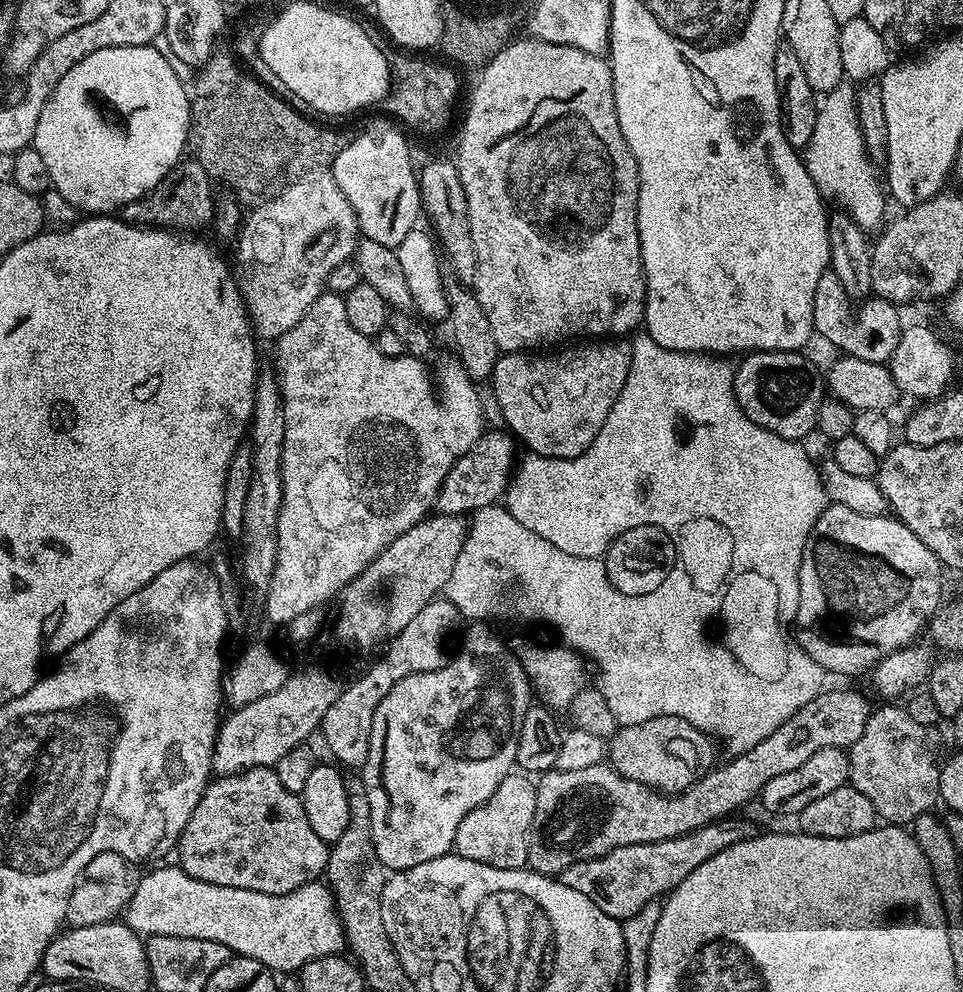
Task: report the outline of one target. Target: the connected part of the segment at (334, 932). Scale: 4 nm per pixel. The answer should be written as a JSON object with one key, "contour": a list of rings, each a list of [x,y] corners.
{"contour":[[[179,866],[156,868],[148,872],[136,888],[131,889],[128,905],[122,913],[123,923],[139,932],[141,937],[181,936],[182,938],[206,938],[206,942],[222,942],[229,953],[254,958],[271,968],[273,973],[299,973],[300,967],[308,960],[335,956],[345,951],[344,928],[336,914],[336,901],[331,888],[324,882],[313,882],[299,886],[286,894],[271,896],[254,890],[235,889],[233,886],[211,885],[198,881],[186,874]]]}

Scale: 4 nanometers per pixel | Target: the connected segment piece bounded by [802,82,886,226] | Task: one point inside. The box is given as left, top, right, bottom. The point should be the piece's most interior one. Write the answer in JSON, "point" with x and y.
{"point":[836,158]}

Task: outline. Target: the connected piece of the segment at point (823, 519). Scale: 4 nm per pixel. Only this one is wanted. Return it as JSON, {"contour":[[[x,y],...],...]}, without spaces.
{"contour":[[[829,503],[818,518],[818,522],[814,522],[814,530],[806,542],[800,563],[800,601],[795,619],[798,628],[799,624],[801,628],[801,632],[798,632],[800,644],[806,650],[806,654],[810,654],[810,658],[814,658],[814,662],[818,662],[818,666],[824,668],[825,673],[832,675],[833,672],[836,676],[856,676],[859,672],[864,671],[867,673],[875,668],[877,662],[882,658],[894,654],[900,648],[909,647],[915,641],[912,639],[923,628],[925,631],[926,625],[936,615],[936,609],[942,604],[942,599],[940,600],[940,572],[942,573],[942,565],[939,558],[930,550],[926,550],[925,544],[918,539],[918,534],[914,534],[914,530],[907,528],[895,516],[891,514],[883,516],[858,514],[858,510],[846,510],[846,506]]]}

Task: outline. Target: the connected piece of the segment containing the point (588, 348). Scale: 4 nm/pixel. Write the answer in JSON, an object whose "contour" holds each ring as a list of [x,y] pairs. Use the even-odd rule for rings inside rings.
{"contour":[[[600,338],[595,342],[580,342],[575,346],[568,346],[563,350],[553,352],[556,352],[553,356],[536,356],[540,354],[533,354],[528,350],[501,355],[499,359],[497,359],[494,370],[492,371],[490,385],[492,384],[492,392],[496,395],[496,404],[500,407],[500,416],[508,423],[508,425],[506,425],[507,431],[511,433],[519,443],[521,440],[526,446],[524,448],[527,449],[529,453],[551,456],[554,459],[574,459],[586,451],[587,448],[591,446],[591,443],[594,442],[594,438],[598,437],[598,432],[602,429],[603,423],[606,422],[611,407],[614,406],[615,400],[622,393],[623,386],[626,385],[627,372],[632,365],[632,353],[627,343],[624,344],[624,342],[616,338]]]}

